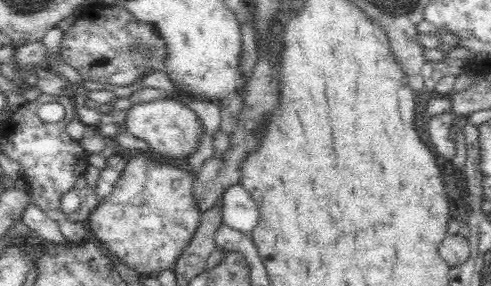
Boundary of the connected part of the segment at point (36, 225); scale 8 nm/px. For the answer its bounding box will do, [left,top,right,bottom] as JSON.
[20,203,73,246]

